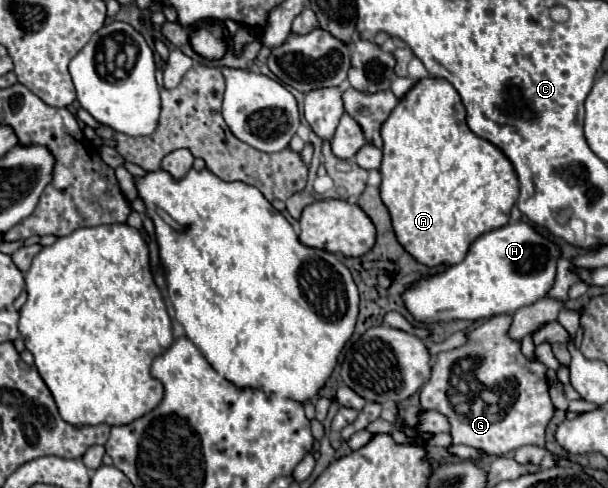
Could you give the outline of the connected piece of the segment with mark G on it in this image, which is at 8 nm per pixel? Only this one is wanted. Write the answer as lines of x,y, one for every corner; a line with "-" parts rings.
496,315
484,325
472,329
468,333
468,343
444,351
436,355
432,377
426,387
420,391
420,405
422,409
438,411
448,417
450,421
450,435
454,445
468,445
476,451
482,451
488,457
502,457
510,451
516,451
522,445
538,445
544,447
544,431
550,419
554,417
554,405
550,401
548,393
548,381
546,381
546,365
540,361
528,361
522,351
520,343
514,343
506,331
510,327
508,315

